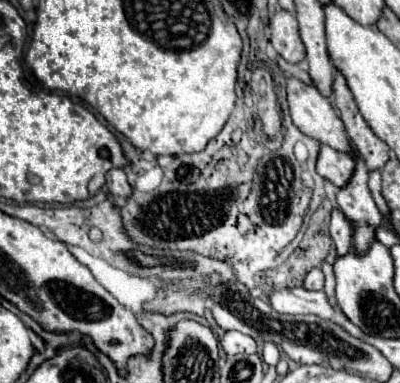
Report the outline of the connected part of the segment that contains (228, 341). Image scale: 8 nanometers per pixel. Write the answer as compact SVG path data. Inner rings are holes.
M227 331L225 337L221 339L221 345L225 353L235 355L235 353L257 353L257 341L241 331Z

